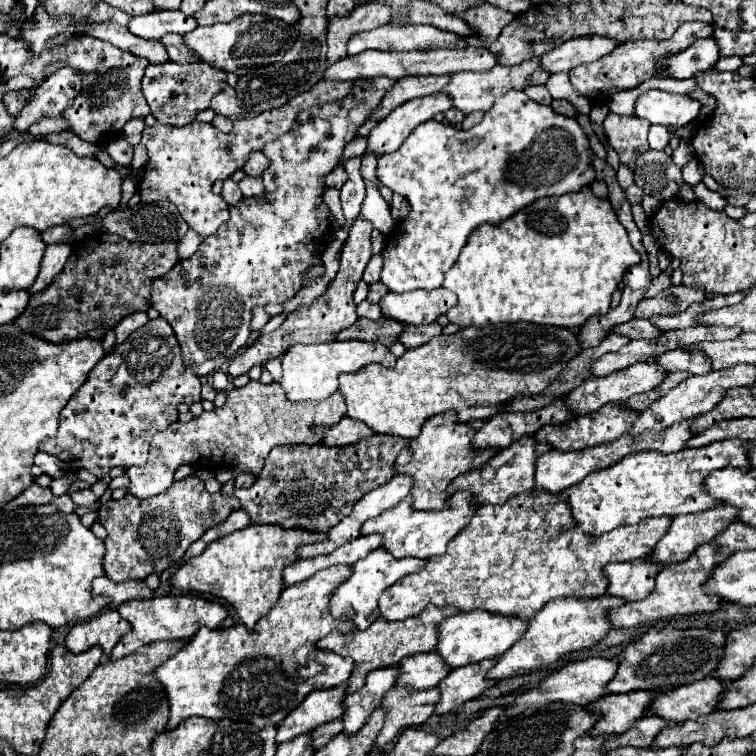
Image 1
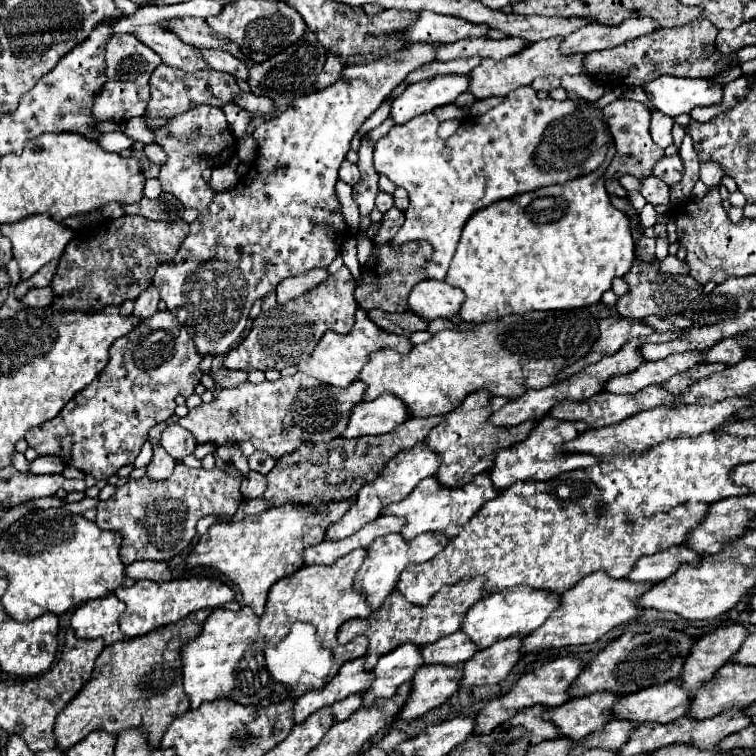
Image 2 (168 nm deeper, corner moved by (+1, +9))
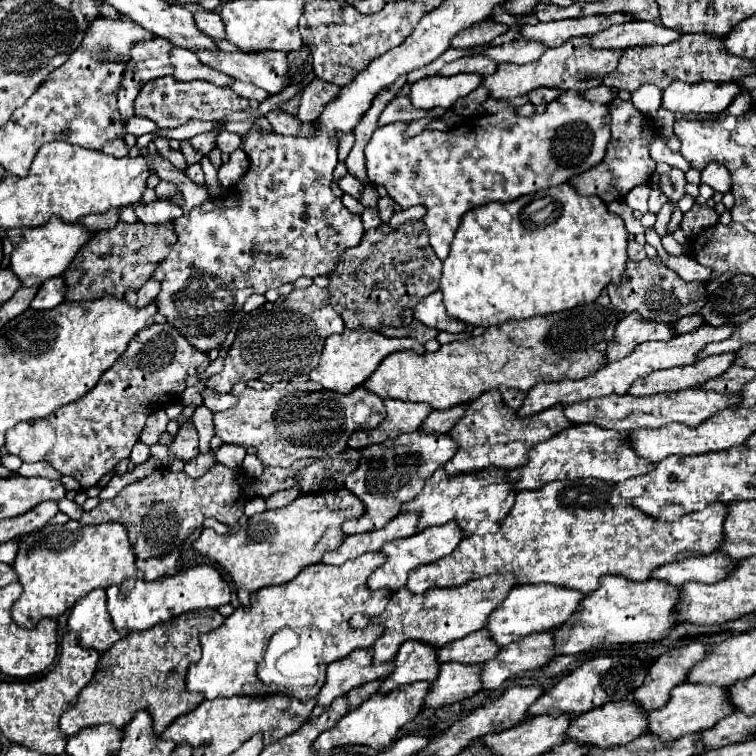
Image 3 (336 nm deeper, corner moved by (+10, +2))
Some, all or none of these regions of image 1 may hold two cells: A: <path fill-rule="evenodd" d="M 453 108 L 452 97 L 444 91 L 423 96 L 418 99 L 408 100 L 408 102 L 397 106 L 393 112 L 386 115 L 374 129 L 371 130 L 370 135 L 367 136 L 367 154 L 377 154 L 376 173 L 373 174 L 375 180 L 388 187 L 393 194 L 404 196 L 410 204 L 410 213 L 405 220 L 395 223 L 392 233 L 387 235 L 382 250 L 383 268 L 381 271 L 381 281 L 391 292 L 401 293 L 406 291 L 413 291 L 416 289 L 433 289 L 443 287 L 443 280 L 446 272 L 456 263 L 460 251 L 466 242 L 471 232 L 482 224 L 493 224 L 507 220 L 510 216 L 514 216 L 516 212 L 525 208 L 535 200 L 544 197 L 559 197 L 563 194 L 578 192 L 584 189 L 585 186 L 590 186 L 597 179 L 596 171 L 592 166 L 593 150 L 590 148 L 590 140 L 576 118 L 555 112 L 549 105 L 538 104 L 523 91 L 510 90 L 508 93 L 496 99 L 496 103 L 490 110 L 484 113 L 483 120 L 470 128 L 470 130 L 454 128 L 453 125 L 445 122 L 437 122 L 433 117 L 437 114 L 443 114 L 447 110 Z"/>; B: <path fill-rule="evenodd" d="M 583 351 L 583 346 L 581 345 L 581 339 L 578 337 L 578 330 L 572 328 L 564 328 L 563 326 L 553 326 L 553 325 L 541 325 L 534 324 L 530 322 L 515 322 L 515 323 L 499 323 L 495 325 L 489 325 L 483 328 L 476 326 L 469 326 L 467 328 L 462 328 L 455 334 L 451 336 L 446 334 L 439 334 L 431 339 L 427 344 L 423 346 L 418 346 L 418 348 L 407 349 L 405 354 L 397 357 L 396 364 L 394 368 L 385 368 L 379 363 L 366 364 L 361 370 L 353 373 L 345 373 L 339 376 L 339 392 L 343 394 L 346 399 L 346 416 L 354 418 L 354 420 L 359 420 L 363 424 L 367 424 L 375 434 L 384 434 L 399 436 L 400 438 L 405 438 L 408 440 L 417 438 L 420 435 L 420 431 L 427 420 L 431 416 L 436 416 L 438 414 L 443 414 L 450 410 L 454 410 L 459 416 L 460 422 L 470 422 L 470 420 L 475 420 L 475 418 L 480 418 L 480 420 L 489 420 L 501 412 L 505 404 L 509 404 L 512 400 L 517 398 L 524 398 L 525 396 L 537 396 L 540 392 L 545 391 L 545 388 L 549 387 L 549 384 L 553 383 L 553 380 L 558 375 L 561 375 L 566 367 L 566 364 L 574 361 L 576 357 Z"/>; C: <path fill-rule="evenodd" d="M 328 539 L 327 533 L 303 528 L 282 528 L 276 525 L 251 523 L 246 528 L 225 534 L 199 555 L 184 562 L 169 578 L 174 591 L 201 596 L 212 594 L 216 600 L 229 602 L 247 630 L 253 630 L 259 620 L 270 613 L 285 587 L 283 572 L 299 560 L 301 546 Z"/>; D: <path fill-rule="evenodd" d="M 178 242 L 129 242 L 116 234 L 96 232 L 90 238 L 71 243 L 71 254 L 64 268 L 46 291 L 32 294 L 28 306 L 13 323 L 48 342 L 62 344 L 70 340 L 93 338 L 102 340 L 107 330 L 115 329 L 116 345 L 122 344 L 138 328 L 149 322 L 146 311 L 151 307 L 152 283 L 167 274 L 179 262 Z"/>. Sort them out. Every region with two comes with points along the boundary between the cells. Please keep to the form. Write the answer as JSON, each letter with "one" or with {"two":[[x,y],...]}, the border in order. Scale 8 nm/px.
{"A":{"two":[[432,119],[430,118],[420,123],[394,151],[383,153],[379,157]]},"B":"one","C":"one","D":{"two":[[145,311],[139,310],[129,313],[115,328]]}}

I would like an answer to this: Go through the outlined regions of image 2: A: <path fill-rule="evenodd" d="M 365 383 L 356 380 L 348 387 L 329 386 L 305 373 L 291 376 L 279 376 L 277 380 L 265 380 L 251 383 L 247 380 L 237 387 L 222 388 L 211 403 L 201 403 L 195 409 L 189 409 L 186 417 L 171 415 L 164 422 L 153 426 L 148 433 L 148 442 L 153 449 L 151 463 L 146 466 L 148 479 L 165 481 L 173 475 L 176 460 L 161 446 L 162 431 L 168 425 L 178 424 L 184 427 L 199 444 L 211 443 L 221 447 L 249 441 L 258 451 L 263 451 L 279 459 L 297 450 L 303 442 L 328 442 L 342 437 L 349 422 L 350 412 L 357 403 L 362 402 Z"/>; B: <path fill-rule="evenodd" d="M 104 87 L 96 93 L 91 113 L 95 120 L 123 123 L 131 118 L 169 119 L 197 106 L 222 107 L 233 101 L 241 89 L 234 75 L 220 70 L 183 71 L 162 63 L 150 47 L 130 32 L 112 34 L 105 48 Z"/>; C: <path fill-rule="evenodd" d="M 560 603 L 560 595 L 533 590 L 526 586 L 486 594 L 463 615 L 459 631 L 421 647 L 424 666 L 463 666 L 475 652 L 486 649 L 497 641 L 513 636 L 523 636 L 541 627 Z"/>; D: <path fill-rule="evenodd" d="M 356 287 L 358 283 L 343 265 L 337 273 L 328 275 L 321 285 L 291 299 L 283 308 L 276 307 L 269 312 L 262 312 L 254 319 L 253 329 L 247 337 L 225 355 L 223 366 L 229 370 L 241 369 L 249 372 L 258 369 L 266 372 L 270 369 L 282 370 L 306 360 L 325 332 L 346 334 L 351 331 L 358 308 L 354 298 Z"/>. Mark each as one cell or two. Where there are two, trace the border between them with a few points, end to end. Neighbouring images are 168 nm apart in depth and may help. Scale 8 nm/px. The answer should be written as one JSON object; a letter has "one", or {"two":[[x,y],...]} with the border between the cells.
{"A":"one","B":{"two":[[161,63],[152,71],[148,79],[149,97],[144,116]]},"C":{"two":[[460,629],[469,639],[479,649]]},"D":"one"}

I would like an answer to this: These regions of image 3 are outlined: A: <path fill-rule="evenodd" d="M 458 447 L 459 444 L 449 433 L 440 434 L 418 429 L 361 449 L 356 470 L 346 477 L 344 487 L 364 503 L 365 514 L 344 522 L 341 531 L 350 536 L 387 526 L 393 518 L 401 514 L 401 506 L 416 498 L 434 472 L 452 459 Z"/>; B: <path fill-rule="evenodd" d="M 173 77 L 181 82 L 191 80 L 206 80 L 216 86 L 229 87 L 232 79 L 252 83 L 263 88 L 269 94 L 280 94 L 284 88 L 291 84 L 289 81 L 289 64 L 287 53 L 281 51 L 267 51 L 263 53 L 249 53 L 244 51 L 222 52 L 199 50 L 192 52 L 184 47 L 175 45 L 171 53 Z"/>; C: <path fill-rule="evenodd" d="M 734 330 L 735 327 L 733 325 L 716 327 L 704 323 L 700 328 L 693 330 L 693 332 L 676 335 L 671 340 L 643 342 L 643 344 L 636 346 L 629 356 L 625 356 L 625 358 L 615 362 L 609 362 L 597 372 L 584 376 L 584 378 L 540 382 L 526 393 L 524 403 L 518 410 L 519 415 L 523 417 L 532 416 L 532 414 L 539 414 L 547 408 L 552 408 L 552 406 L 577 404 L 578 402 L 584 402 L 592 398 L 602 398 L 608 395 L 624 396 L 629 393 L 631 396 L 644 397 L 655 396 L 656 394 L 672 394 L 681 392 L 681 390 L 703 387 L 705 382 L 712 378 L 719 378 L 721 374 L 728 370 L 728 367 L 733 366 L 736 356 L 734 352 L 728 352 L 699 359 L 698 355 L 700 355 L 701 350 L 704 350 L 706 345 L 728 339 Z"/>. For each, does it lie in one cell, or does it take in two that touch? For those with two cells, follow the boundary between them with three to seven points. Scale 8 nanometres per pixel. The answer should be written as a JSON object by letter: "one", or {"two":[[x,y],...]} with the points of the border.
{"A":"one","B":{"two":[[195,52],[205,64],[233,78]]},"C":{"two":[[699,360],[686,365],[676,365],[652,371],[639,378],[629,388],[629,392]]}}

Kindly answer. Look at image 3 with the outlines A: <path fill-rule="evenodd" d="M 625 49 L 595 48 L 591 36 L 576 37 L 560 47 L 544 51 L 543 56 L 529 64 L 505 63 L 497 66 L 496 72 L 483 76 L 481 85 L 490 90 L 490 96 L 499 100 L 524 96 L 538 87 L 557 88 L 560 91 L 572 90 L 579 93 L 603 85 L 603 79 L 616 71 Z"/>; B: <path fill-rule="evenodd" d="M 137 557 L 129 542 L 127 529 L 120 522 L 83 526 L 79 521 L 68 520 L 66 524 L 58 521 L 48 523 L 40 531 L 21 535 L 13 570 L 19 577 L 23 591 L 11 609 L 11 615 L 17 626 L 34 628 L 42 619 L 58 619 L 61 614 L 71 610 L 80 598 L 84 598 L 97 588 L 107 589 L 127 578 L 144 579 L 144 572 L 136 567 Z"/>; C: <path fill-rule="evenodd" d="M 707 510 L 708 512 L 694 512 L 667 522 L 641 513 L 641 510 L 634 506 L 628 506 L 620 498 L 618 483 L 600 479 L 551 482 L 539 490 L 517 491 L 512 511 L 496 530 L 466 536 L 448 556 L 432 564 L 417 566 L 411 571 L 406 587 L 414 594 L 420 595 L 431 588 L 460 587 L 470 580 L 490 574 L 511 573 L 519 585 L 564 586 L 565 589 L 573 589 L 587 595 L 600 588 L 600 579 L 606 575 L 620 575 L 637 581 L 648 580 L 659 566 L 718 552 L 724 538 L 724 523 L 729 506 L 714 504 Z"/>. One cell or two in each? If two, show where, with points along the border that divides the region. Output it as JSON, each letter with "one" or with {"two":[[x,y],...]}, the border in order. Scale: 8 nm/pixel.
{"A":"one","B":"one","C":"one"}

